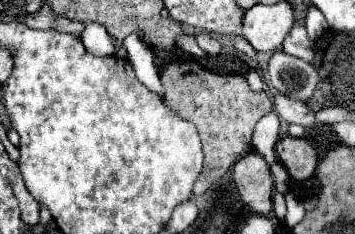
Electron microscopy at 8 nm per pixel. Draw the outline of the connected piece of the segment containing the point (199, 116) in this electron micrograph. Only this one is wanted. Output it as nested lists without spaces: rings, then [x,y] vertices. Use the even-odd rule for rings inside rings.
[[[195,61],[165,65],[161,71],[161,81],[171,107],[195,123],[203,143],[205,169],[219,167],[219,171],[201,173],[201,183],[195,187],[195,195],[203,195],[213,181],[221,179],[235,165],[239,157],[249,153],[253,127],[263,115],[271,113],[273,103],[265,91],[251,91],[243,75],[217,75]]]

